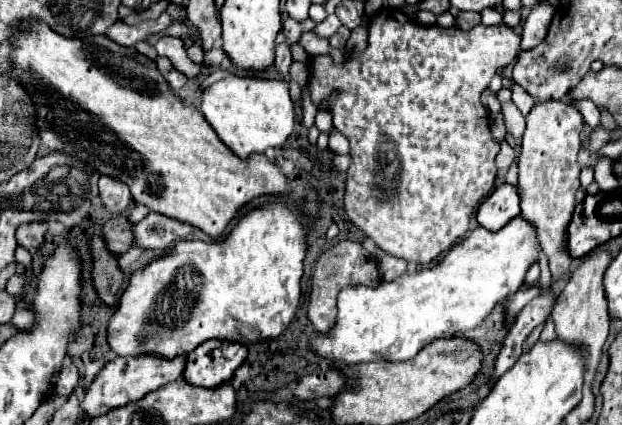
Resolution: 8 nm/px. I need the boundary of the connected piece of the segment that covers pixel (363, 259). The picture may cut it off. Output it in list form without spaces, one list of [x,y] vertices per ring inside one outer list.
[[[342,240],[330,246],[318,260],[314,276],[312,276],[312,292],[310,292],[310,304],[308,304],[308,318],[314,324],[314,328],[322,334],[326,334],[334,322],[336,322],[336,300],[342,288],[354,286],[354,284],[366,284],[366,286],[376,286],[380,284],[380,272],[376,266],[376,260],[370,252],[362,248],[362,244],[352,242],[352,240]]]

